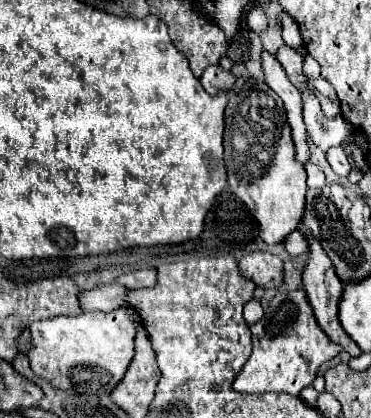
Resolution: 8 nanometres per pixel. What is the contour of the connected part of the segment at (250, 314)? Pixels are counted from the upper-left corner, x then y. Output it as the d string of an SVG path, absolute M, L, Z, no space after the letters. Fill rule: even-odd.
M250 300L250 302L244 304L244 320L246 320L248 324L258 322L258 320L262 318L262 314L264 314L264 310L262 310L262 306L260 306L258 300Z

